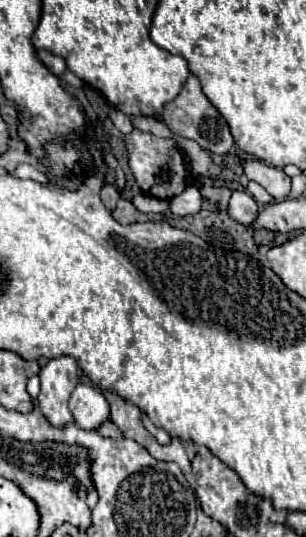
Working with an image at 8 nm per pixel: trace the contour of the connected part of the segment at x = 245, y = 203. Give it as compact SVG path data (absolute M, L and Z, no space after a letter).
M234 190L232 198L230 198L230 204L228 204L228 214L236 222L240 222L244 226L250 226L258 216L258 204L256 204L256 200L252 198L250 192Z

